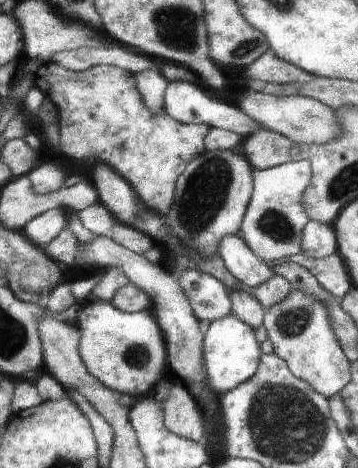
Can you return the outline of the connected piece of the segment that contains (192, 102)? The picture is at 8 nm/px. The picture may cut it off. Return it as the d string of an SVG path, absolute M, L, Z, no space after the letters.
M170 81L163 96L163 108L178 122L208 124L210 128L216 127L236 133L242 139L249 137L260 129L264 129L261 128L261 124L257 120L250 118L250 115L238 108L238 106L235 107L234 105L219 102L213 97L210 98L208 94L204 93L204 90L191 82Z

